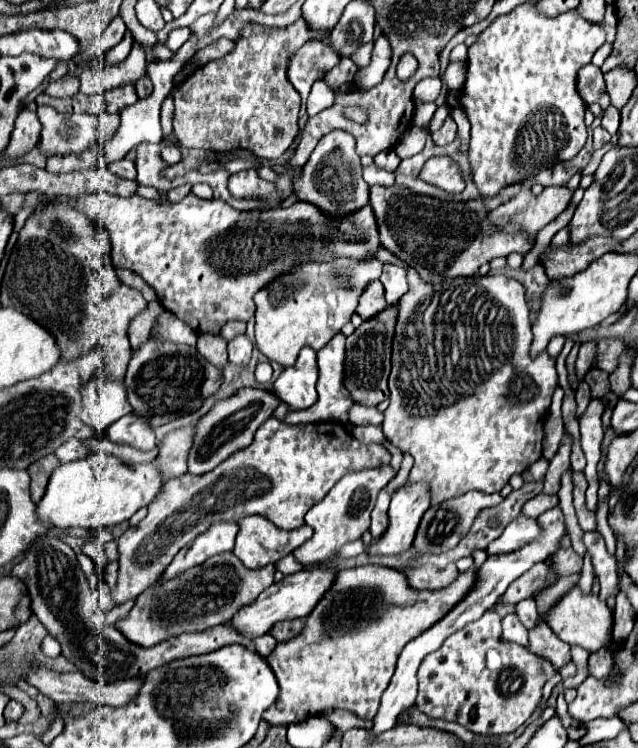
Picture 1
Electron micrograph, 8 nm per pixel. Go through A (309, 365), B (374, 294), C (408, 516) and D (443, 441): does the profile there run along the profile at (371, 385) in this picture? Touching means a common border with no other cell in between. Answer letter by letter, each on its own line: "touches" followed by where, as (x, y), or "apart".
A: apart
B: touches (377, 314)
C: apart
D: touches (392, 339)

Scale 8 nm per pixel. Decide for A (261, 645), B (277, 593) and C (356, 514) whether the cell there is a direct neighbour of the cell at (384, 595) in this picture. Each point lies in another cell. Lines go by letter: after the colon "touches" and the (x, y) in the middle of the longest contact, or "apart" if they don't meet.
A: touches (271, 652)
B: touches (324, 595)
C: apart

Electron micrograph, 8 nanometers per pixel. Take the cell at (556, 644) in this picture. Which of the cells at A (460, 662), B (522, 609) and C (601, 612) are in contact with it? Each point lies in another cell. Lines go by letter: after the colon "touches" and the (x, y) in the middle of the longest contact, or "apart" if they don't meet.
A: touches (533, 653)
B: touches (536, 623)
C: touches (553, 631)

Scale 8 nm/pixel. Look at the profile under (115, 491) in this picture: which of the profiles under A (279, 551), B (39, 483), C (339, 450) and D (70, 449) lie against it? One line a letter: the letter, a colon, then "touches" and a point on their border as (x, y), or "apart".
A: apart
B: touches (48, 481)
C: touches (158, 495)
D: touches (76, 459)

